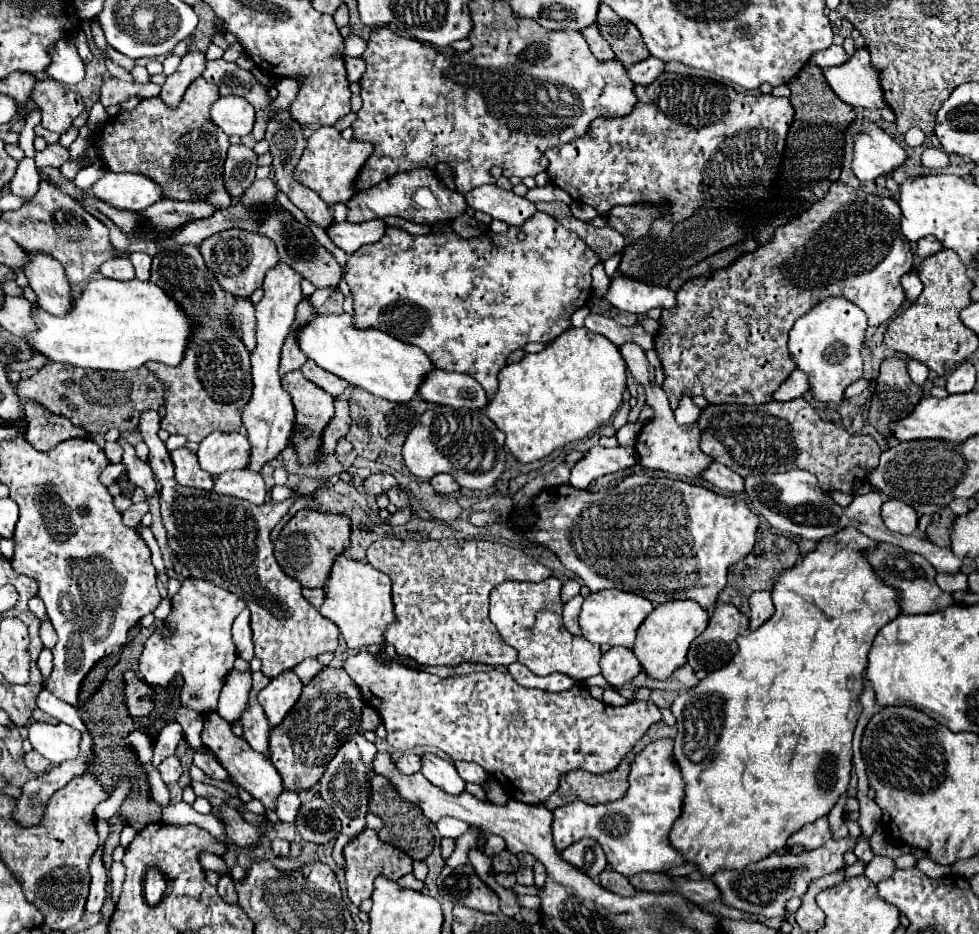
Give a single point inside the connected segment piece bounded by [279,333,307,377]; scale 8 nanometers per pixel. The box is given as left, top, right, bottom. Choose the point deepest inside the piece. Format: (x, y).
(292, 359)

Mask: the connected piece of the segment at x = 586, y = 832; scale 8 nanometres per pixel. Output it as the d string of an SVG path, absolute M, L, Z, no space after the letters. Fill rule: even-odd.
M673 739L651 741L635 755L629 771L629 789L625 797L611 803L587 805L567 803L553 811L553 837L557 849L565 849L581 837L593 837L605 849L607 861L625 877L641 871L667 871L685 865L685 857L669 843L671 825L681 815L685 783L673 755Z

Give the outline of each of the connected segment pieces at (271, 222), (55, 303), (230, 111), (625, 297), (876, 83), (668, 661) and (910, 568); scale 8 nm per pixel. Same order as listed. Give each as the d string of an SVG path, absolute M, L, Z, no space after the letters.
M255 179L255 183L247 189L247 193L243 197L249 197L249 201L257 201L257 205L265 205L265 225L261 225L261 235L267 235L275 241L277 245L277 251L279 251L279 257L281 261L285 261L287 265L291 265L293 269L299 269L299 273L311 281L317 289L321 287L333 287L337 289L339 287L339 281L341 281L341 265L337 263L337 259L333 257L331 251L327 251L325 247L319 245L319 241L315 239L315 235L303 225L299 223L289 211L283 211L279 207L279 201L277 201L277 187L271 179Z
M43 253L31 255L31 261L25 267L25 275L29 277L29 287L37 293L37 303L41 309L57 317L65 317L69 313L75 297L59 261Z
M227 95L211 107L211 119L227 135L249 135L255 123L255 111L243 97Z
M619 273L619 275L611 277L605 299L617 309L645 315L649 309L655 309L655 307L673 309L675 291L671 291L667 287L647 285L639 279L625 277Z
M857 49L845 65L823 71L831 89L851 107L883 109L885 95L881 91L881 73L873 67L867 49Z
M685 599L685 601L661 603L639 625L633 653L637 655L641 667L647 671L647 675L651 675L655 679L667 679L679 665L685 663L691 641L699 633L705 631L707 623L709 623L709 611L703 609L697 601Z
M879 543L877 549L869 551L869 561L871 565L877 569L877 573L881 575L881 579L887 585L893 585L899 589L901 595L901 613L911 613L911 615L919 615L919 613L935 613L941 611L949 605L953 605L953 597L949 593L945 593L937 583L935 583L935 567L919 553L913 551L905 551L901 547L895 545L887 545L887 543Z

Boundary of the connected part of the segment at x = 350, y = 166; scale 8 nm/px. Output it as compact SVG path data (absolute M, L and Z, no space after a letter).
M319 127L307 139L301 161L295 167L295 177L305 187L313 189L327 205L347 203L355 195L355 183L365 161L373 153L373 143L367 141L345 141L335 127Z

